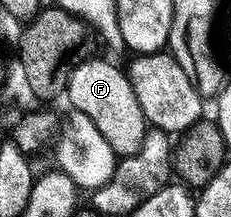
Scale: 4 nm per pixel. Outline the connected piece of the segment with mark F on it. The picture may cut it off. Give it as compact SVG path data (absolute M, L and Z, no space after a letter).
M89 57L74 68L68 79L66 99L73 103L71 106L75 110L90 117L115 155L123 157L138 153L150 130L150 124L142 113L142 105L138 105L138 97L134 97L127 74L119 71L114 64L96 58Z

